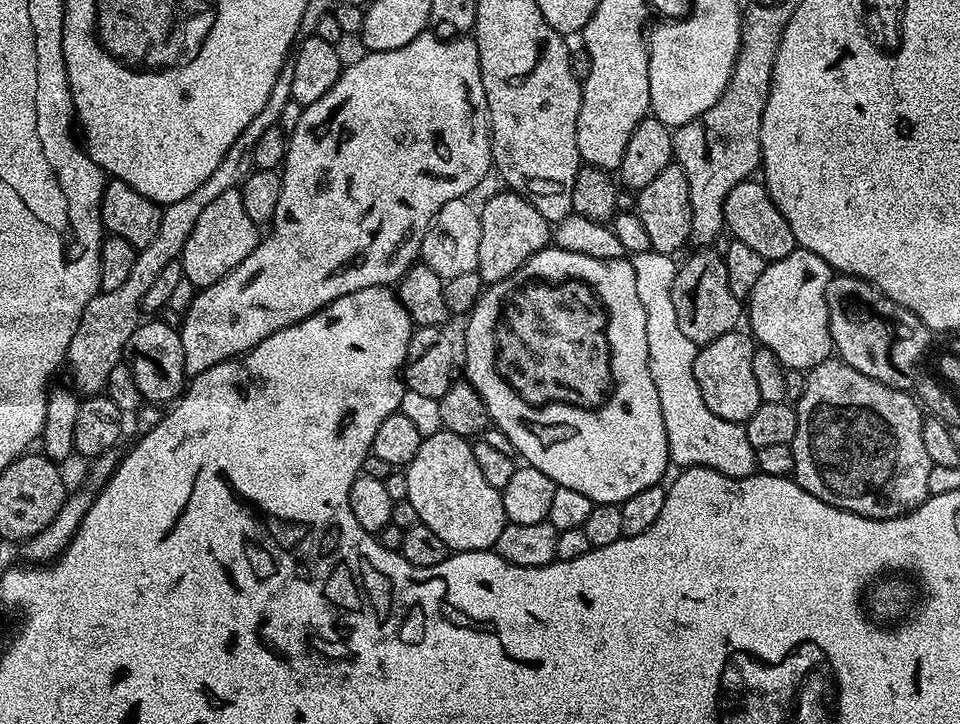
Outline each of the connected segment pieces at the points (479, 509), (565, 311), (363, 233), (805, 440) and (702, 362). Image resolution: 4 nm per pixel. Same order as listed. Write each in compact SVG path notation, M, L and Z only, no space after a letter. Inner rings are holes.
M441 430L423 437L418 446L418 454L406 465L408 478L408 499L414 502L414 510L418 510L420 523L430 526L442 542L453 553L487 552L495 549L498 534L502 534L506 523L504 507L500 497L501 489L490 486L485 476L480 472L478 462L474 459L474 450L469 437L459 436L447 430Z
M549 246L534 254L512 276L502 282L489 284L483 289L478 302L467 313L468 329L462 344L462 368L467 383L480 395L489 421L500 428L516 447L516 456L529 468L542 470L557 486L578 490L597 504L623 504L626 498L634 498L642 490L660 484L664 471L670 468L666 426L662 422L662 406L658 402L658 390L654 378L650 378L648 347L646 346L646 310L642 310L642 298L636 285L636 270L628 258L605 258L590 254L574 254L574 250L562 250Z
M425 30L418 38L414 38L414 42L406 42L406 46L402 46L398 50L390 50L389 52L368 52L364 54L361 60L356 60L352 65L345 67L340 73L338 82L334 82L334 86L330 86L330 90L326 90L326 94L322 94L322 98L318 98L318 102L307 105L303 109L301 118L288 136L288 152L284 156L282 165L282 194L278 198L278 210L274 214L270 225L272 233L268 237L261 239L257 243L256 248L246 258L242 258L242 262L238 262L238 266L234 266L234 270L230 270L230 274L223 276L218 282L214 282L209 288L199 289L195 293L196 297L192 300L192 305L188 308L188 313L184 316L184 325L179 325L178 331L182 338L182 350L184 351L184 370L189 377L202 374L202 370L210 370L210 366L214 366L223 360L232 360L236 356L241 356L244 352L248 352L254 346L258 346L258 342L262 342L266 338L270 338L270 334L274 334L278 330L282 330L291 324L302 322L308 316L313 316L318 310L325 308L330 302L334 302L338 298L342 298L346 294L354 294L354 290L366 290L367 288L379 288L381 286L392 286L401 280L408 273L408 269L413 264L417 263L420 256L420 247L422 246L423 236L427 232L427 227L430 226L431 220L438 210L445 206L446 202L451 202L454 199L465 199L480 183L484 180L484 175L487 174L488 168L493 167L492 163L492 133L488 126L488 107L486 106L486 94L482 86L482 78L480 77L480 63L478 62L478 50L476 49L475 39L472 38L451 38L441 39L440 36L433 34L431 31Z
M829 358L811 368L807 373L804 392L799 400L795 401L794 407L798 418L798 430L791 442L794 450L792 476L796 484L802 486L802 490L814 494L814 498L818 498L835 508L840 508L843 512L853 512L866 517L868 520L892 520L895 516L905 516L907 512L913 512L916 507L928 499L926 485L933 462L930 454L926 454L926 442L922 442L922 426L926 419L926 412L911 391L891 388L874 378L866 378L866 374L862 374L862 370L854 370L854 366L850 366L846 361L839 358Z
M737 330L722 334L722 338L714 338L714 342L703 345L694 358L694 378L698 378L698 390L702 390L702 398L706 406L718 414L718 418L726 418L735 424L744 424L758 410L761 404L758 394L758 381L754 378L754 354L757 345L747 331Z

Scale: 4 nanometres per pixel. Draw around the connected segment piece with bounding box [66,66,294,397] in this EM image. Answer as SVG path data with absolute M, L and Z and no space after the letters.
M285 66L278 74L278 82L274 82L274 90L270 90L266 106L258 110L258 118L254 118L254 122L250 122L250 126L242 130L234 146L226 150L226 158L218 162L214 174L210 174L210 178L206 178L206 182L202 182L202 186L198 186L194 194L186 194L186 198L167 205L161 211L158 234L154 234L150 246L137 251L134 270L130 270L126 282L122 282L118 290L97 292L86 306L86 310L82 310L78 330L74 330L74 338L70 338L66 357L66 368L72 371L71 383L77 393L89 397L103 393L107 389L110 370L114 370L114 366L118 366L125 359L130 334L134 334L134 330L142 322L142 298L146 298L146 290L154 286L154 278L158 278L158 274L162 274L162 270L166 270L170 262L180 259L186 246L186 238L190 238L194 226L198 226L198 217L201 216L202 210L206 210L206 206L210 206L210 202L214 202L218 194L226 194L226 190L231 188L240 188L244 183L244 177L252 173L254 142L258 142L258 138L262 138L266 130L279 125L282 110L285 109L286 102L292 99L293 82L294 70L290 66Z

